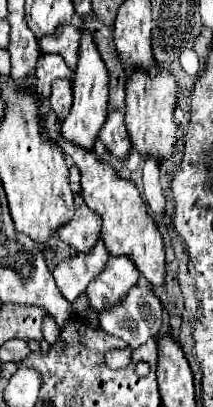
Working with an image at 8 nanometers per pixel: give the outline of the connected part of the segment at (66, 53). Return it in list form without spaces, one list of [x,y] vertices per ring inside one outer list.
[[[64,25],[62,29],[58,29],[58,33],[52,33],[50,37],[44,37],[40,41],[40,49],[42,53],[56,53],[60,55],[66,65],[70,67],[70,71],[74,71],[76,63],[78,63],[78,45],[80,45],[80,29],[74,25]]]

